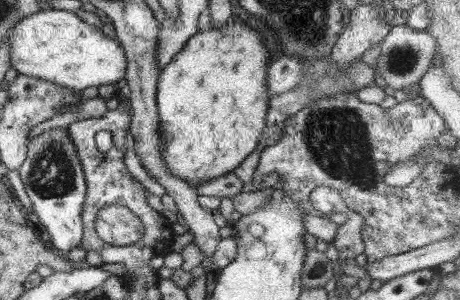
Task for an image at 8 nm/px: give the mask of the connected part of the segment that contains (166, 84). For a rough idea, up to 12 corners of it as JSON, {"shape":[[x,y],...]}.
{"shape":[[233,16],[159,72],[162,160],[194,188],[262,140],[271,58]]}

